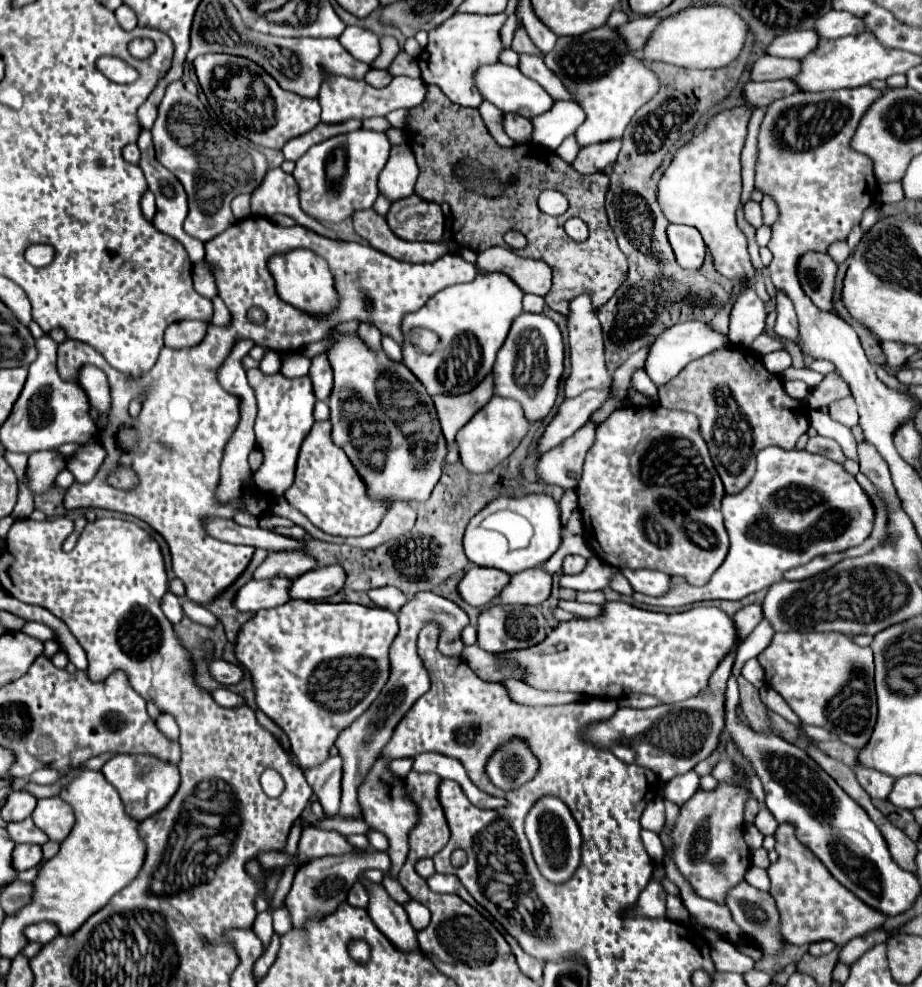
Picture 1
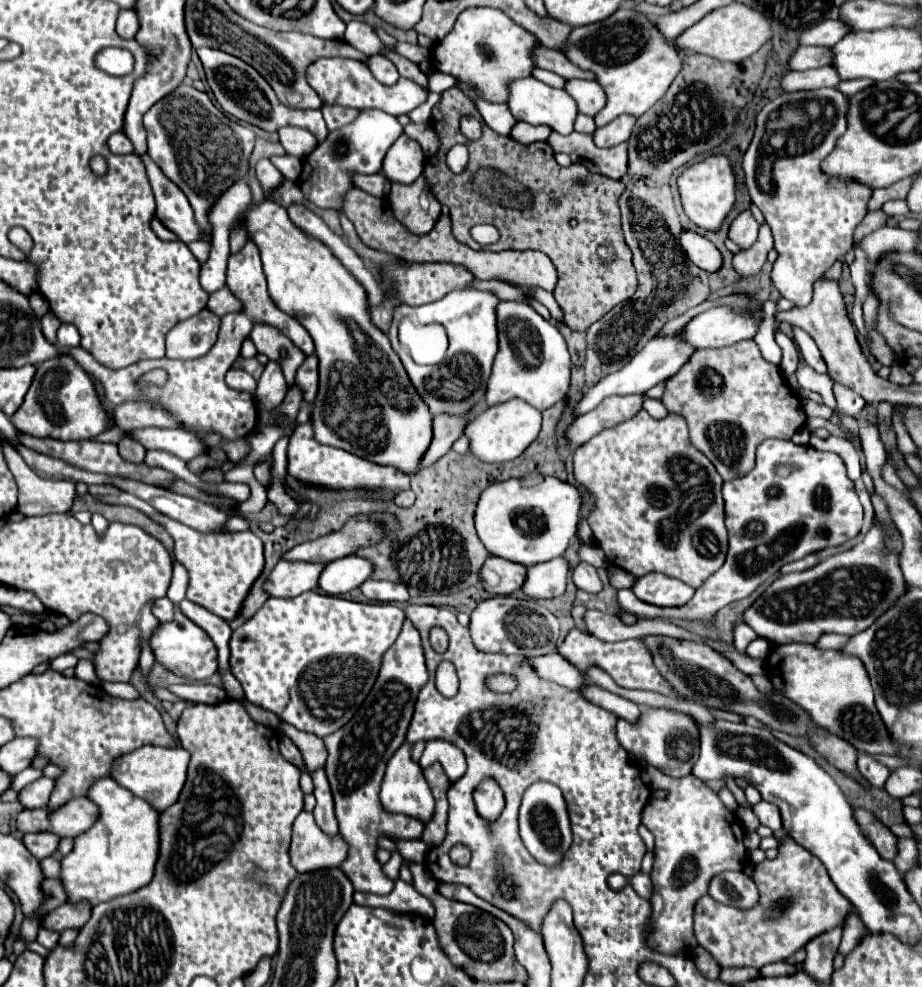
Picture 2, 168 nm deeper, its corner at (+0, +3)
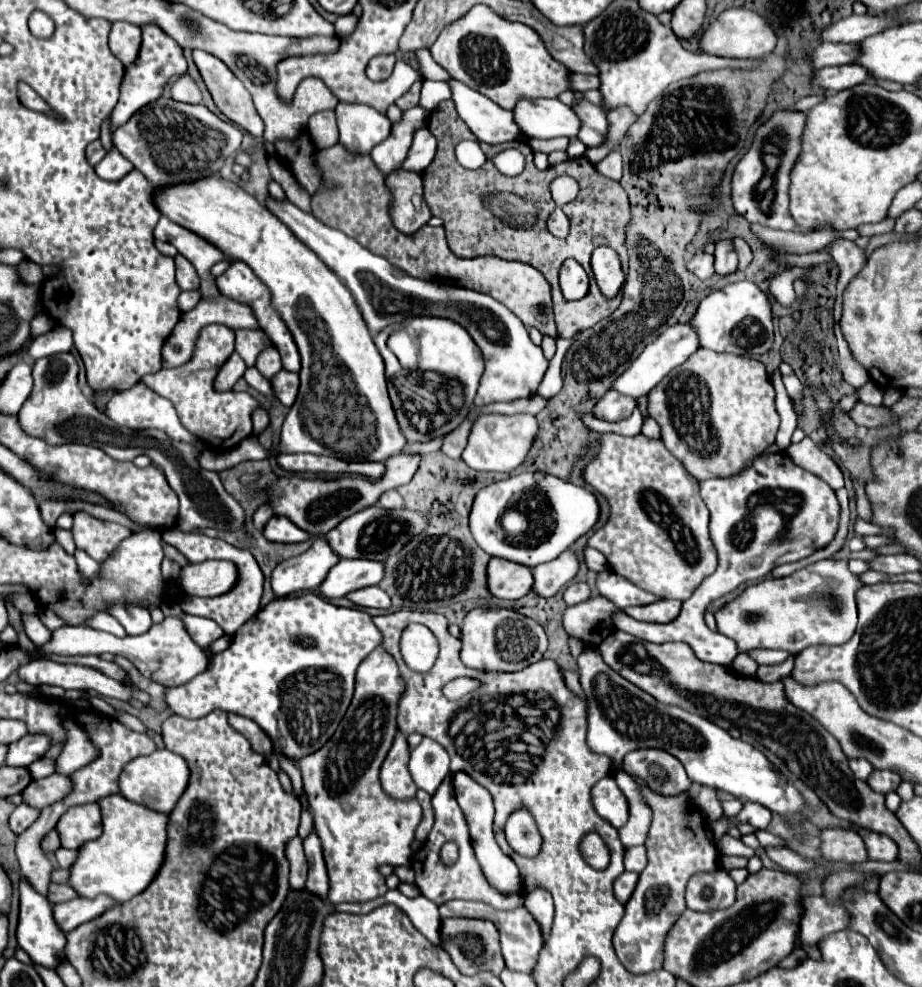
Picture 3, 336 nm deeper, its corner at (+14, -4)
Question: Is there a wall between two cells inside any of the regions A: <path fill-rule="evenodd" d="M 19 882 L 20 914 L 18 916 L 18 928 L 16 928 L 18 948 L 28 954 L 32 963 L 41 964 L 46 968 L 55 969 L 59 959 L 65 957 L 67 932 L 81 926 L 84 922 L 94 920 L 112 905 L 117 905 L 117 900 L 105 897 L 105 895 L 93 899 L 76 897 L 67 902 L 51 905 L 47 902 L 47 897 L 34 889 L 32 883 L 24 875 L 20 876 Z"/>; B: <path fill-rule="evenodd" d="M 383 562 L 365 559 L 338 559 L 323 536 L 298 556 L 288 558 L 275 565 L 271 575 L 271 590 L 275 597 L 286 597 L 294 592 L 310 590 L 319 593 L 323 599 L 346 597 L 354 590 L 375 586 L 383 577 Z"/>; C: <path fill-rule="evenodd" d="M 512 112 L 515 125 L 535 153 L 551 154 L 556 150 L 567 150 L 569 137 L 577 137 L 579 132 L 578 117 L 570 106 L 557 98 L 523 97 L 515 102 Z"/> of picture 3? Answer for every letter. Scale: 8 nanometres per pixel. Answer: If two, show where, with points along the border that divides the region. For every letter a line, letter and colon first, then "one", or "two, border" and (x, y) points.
A: two, border (53, 905), (53, 920), (65, 933)
B: two, border (339, 559), (327, 572), (316, 591)
C: two, border (568, 137), (547, 139), (526, 139)

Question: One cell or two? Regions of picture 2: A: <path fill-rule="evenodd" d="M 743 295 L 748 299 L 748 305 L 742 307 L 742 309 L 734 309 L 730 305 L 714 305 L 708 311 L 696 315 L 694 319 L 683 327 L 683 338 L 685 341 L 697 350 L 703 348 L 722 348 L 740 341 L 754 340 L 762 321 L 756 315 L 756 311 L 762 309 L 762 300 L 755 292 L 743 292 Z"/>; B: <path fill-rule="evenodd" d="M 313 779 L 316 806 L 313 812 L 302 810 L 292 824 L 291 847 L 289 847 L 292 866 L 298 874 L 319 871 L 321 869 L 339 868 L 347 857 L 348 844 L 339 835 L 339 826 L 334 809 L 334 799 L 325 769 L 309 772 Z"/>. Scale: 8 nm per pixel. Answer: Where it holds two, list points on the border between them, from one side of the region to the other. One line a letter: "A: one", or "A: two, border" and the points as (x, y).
A: one
B: two, border (313, 812), (315, 822), (327, 834), (338, 834)

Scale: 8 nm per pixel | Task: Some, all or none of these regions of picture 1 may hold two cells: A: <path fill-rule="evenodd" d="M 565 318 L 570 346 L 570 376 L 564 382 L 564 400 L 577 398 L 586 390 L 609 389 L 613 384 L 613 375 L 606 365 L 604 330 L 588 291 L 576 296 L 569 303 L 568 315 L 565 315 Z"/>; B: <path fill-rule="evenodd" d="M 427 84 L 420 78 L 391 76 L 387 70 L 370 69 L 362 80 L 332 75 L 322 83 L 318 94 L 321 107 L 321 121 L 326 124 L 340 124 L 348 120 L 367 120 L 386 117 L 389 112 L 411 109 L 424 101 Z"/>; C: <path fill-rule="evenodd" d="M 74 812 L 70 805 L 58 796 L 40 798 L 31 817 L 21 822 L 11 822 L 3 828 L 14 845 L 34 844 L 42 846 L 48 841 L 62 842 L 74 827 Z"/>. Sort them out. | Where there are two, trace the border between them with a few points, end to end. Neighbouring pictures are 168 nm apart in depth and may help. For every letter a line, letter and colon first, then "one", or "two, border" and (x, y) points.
A: one
B: two, border (393, 76), (387, 85), (379, 88), (363, 79)
C: two, border (31, 816), (33, 823), (49, 840)

